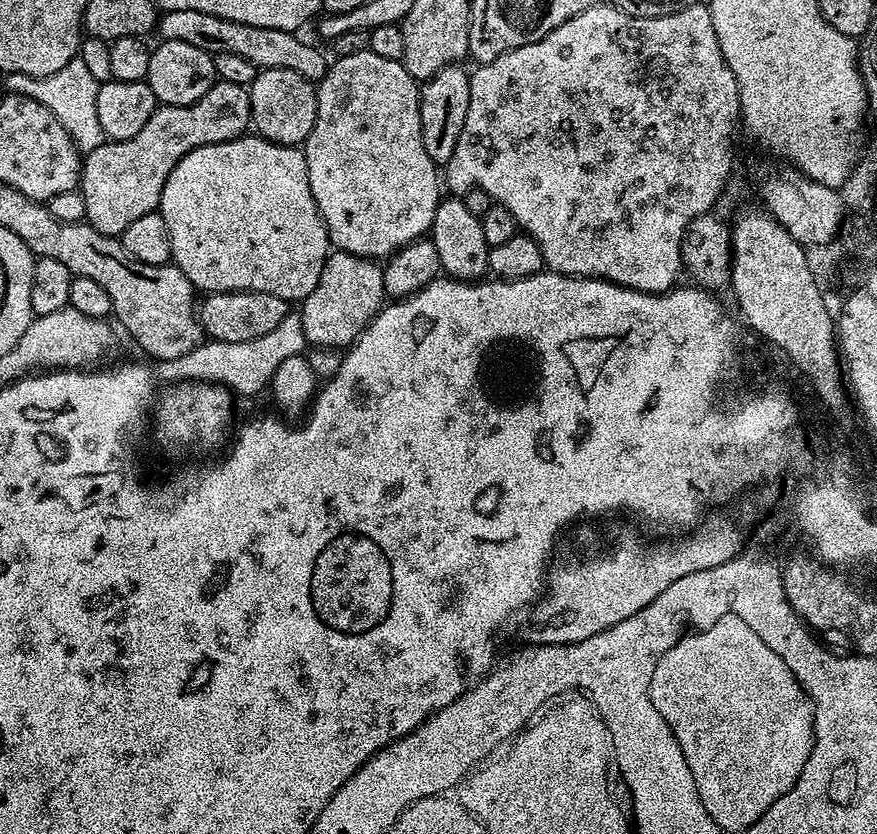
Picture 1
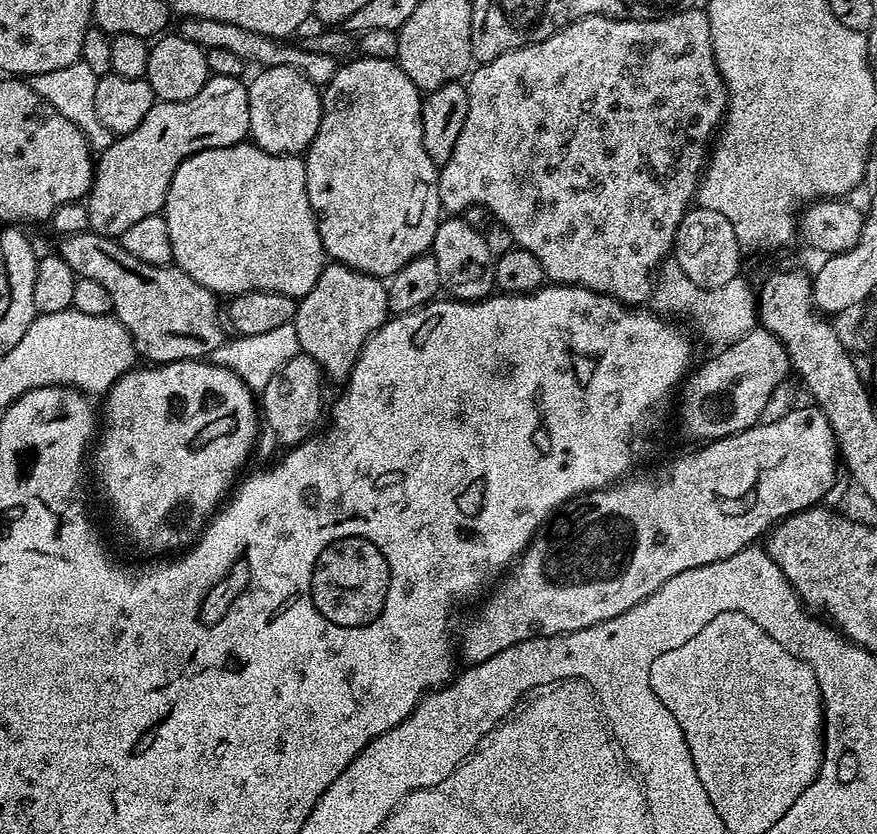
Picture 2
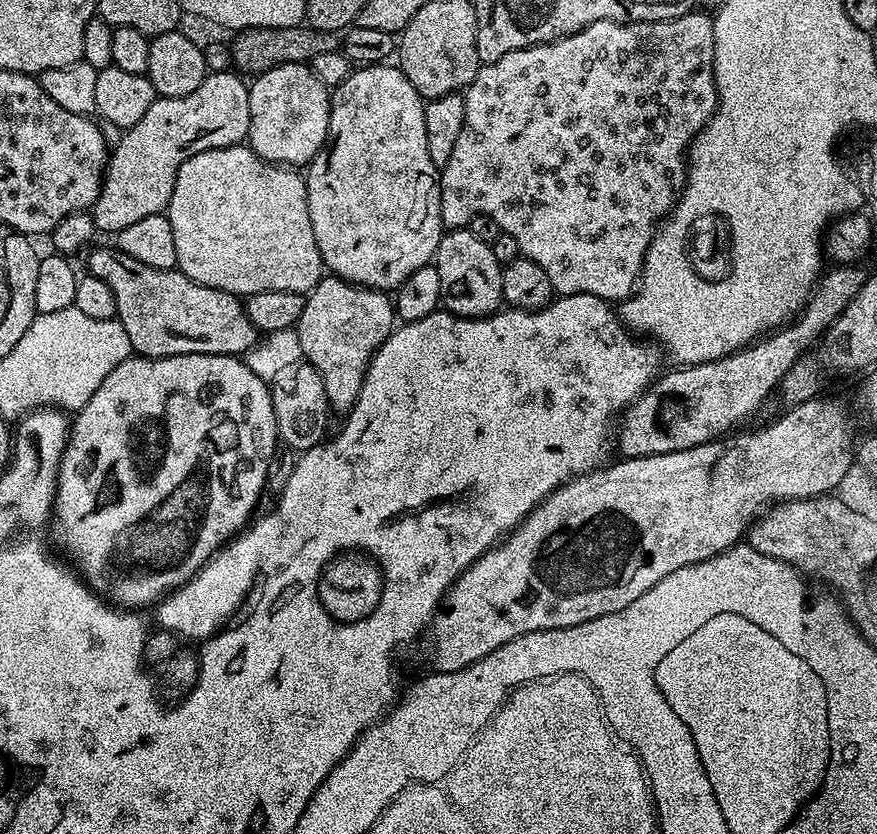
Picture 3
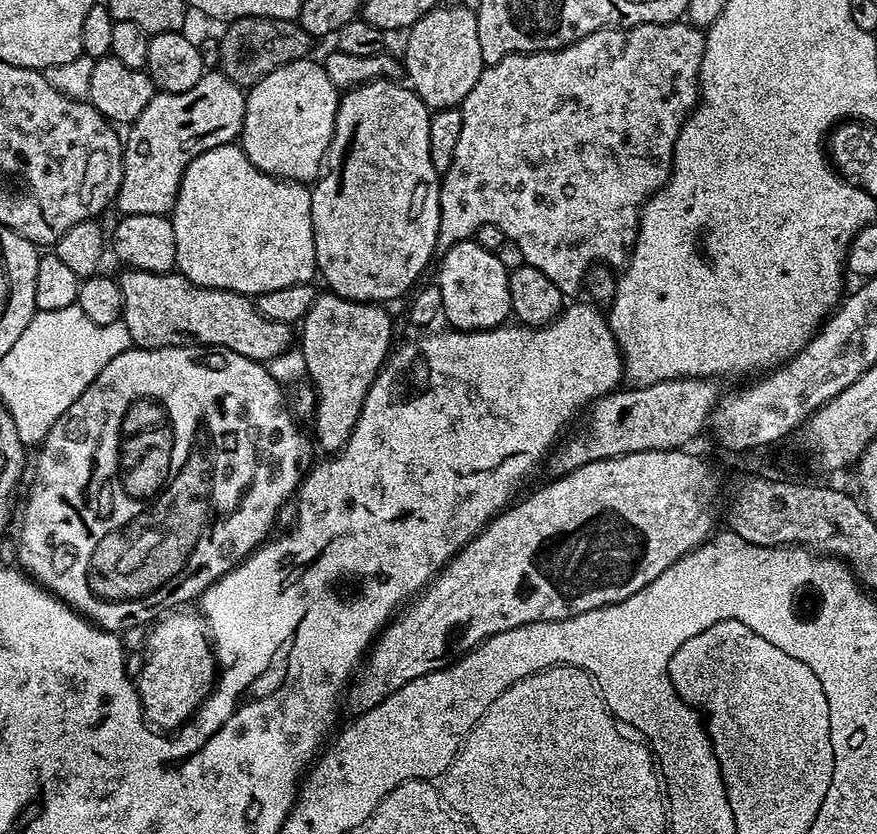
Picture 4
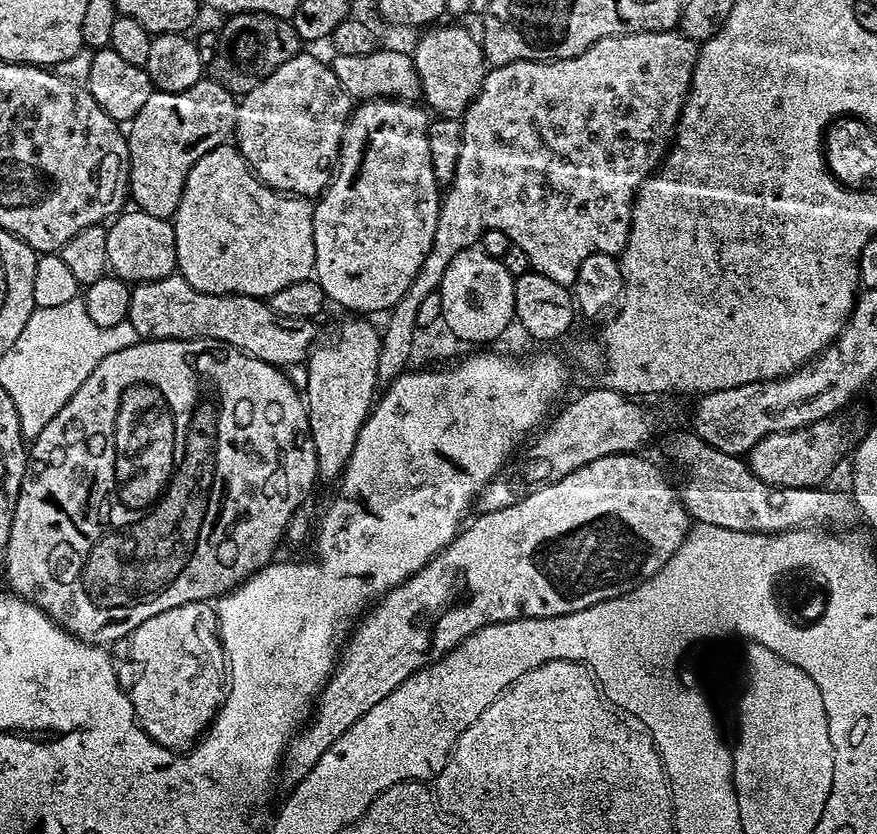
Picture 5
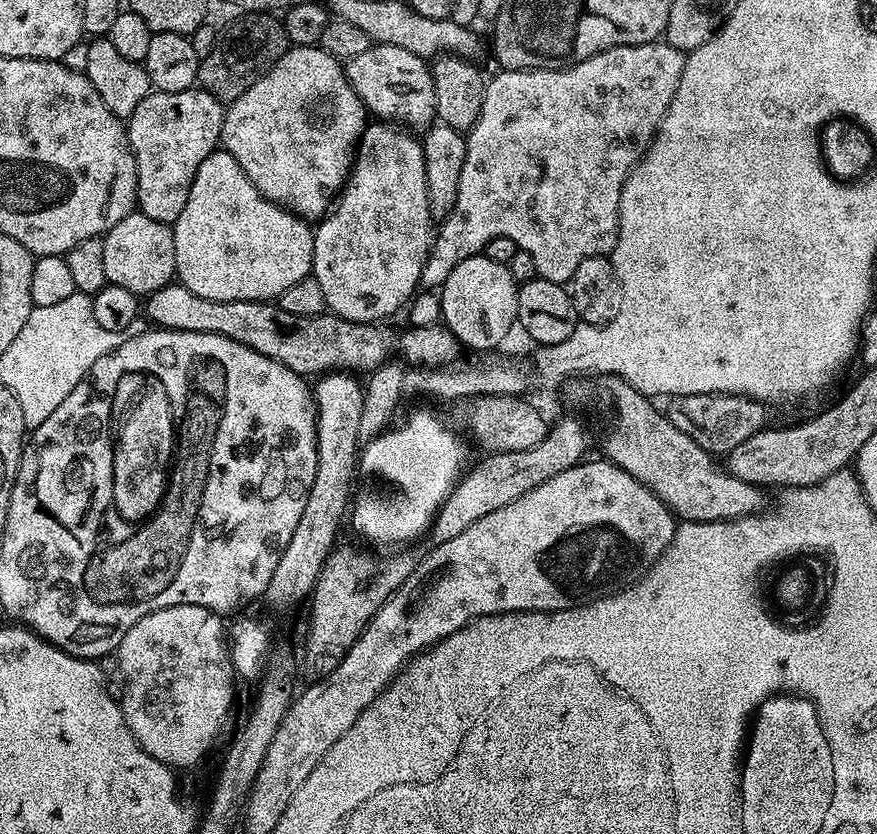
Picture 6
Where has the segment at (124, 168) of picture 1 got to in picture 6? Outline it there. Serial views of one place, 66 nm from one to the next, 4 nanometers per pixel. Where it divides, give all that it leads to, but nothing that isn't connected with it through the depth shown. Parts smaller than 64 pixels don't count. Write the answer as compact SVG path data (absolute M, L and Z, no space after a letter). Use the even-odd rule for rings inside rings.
M199 86L187 88L185 92L153 91L145 100L138 102L138 110L127 117L126 127L136 163L136 202L139 212L146 214L146 218L154 218L154 222L169 226L175 225L178 214L182 214L182 206L186 206L198 166L202 166L205 158L217 151L221 143L220 131L224 125L225 111L221 101L215 100Z

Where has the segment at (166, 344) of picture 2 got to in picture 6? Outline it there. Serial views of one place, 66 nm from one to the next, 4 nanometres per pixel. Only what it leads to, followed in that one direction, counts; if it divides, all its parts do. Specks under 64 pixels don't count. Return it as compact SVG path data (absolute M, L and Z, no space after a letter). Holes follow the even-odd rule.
M179 282L168 284L162 290L147 297L142 308L143 315L153 320L155 327L170 332L197 332L198 334L218 334L230 338L234 342L242 342L242 346L250 346L258 354L270 358L274 362L284 364L299 376L316 378L337 370L351 370L353 373L367 374L389 359L392 340L383 332L383 327L376 324L352 324L341 316L325 314L323 316L303 316L289 314L282 310L279 303L262 300L246 302L214 302L210 298L198 298L189 288Z

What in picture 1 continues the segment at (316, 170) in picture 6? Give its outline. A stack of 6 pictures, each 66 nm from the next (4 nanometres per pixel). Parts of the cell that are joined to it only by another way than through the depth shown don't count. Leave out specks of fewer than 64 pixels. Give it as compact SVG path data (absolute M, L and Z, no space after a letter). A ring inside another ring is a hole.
M266 68L257 71L250 86L252 97L251 127L255 135L264 136L275 144L303 145L304 140L314 130L316 121L316 88L313 81L294 74L294 70Z

